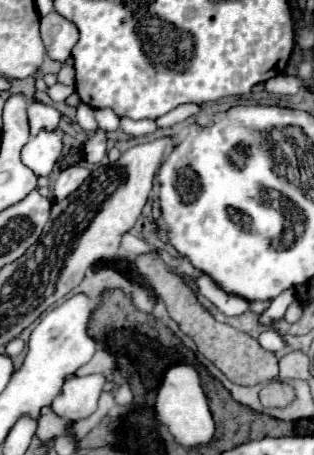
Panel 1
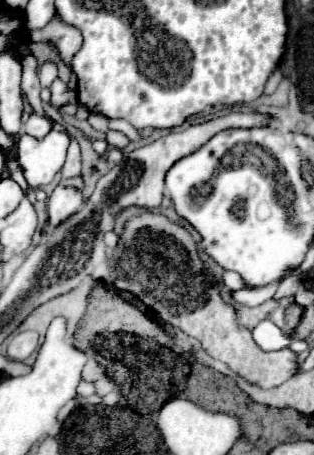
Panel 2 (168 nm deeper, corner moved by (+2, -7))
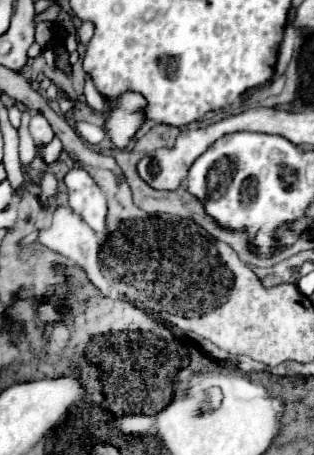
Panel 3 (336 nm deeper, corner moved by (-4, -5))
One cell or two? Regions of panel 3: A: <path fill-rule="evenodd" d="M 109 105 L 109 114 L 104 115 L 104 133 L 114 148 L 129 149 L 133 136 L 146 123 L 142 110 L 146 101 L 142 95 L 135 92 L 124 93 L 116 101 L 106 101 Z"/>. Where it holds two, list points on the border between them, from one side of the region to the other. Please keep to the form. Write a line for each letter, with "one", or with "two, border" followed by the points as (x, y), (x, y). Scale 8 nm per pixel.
A: one

